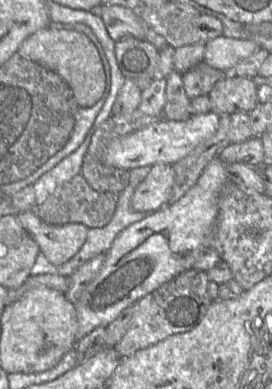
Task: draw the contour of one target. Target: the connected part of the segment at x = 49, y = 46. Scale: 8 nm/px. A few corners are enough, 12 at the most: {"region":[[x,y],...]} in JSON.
{"region":[[43,28],[17,53],[61,76],[80,108],[106,75],[81,32]]}

